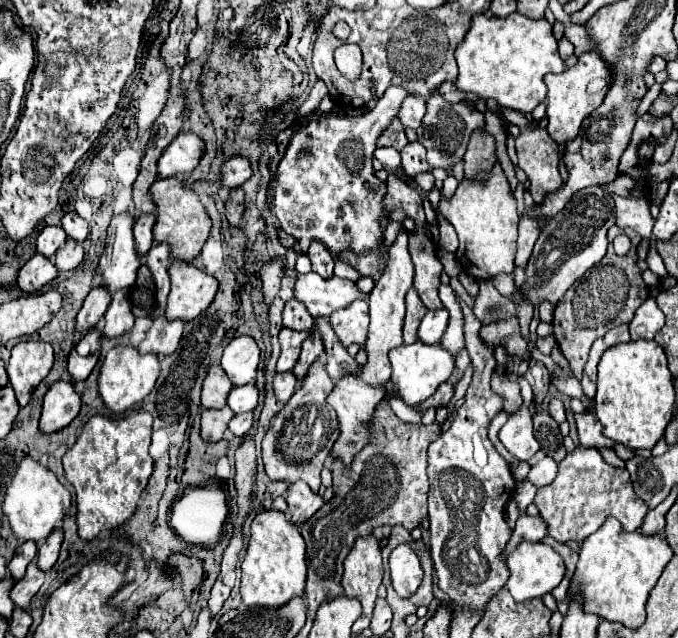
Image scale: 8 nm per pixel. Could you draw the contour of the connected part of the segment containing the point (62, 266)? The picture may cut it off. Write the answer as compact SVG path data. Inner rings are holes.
M67 240L55 254L57 270L73 270L83 262L83 246L75 240Z

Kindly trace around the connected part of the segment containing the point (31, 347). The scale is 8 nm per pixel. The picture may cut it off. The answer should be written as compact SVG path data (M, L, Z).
M19 342L11 350L7 374L21 408L31 400L33 390L49 374L53 362L53 348L47 342Z

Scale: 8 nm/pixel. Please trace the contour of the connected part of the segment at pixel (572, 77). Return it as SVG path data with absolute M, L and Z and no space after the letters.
M597 50L585 52L579 56L579 62L573 68L567 68L561 74L547 74L547 132L555 142L567 142L577 136L581 122L601 106L609 86L613 84L613 72L609 70L607 62L597 54Z

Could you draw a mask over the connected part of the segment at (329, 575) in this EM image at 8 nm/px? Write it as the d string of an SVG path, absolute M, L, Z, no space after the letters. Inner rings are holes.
M387 400L377 404L373 422L369 424L371 438L353 458L351 466L329 456L325 468L333 472L333 498L325 502L309 522L301 524L301 534L307 542L307 616L315 620L317 606L343 594L341 576L343 560L355 540L369 536L377 526L401 524L413 530L427 516L427 446L441 436L439 424L407 424L401 422Z

